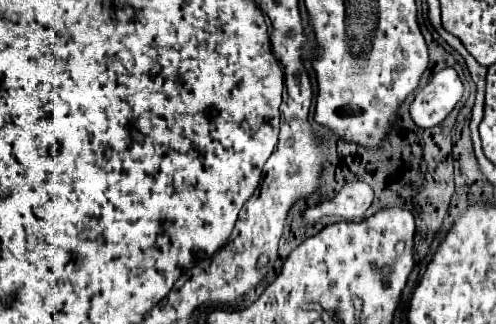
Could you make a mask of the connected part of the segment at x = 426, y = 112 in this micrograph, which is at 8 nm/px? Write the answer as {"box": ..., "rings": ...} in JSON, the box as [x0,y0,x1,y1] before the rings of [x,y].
{"box":[410,68,462,128],"rings":[[[442,68],[436,72],[430,82],[416,94],[410,104],[410,116],[420,128],[438,126],[460,102],[462,98],[462,82],[454,68]]]}

